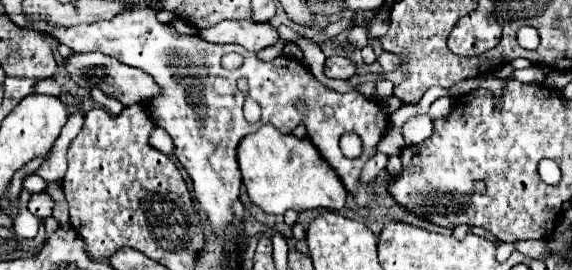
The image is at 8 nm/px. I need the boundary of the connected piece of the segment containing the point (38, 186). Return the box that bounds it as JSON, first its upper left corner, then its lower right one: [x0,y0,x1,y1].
[24,175,46,193]

